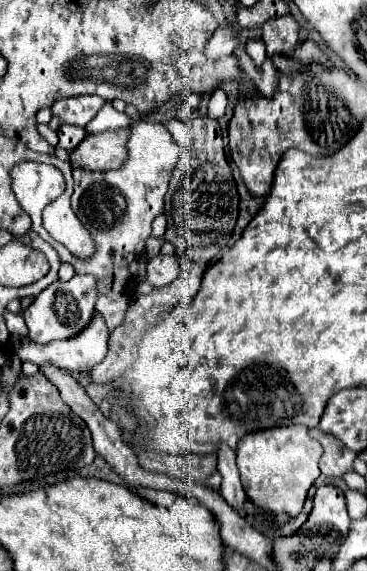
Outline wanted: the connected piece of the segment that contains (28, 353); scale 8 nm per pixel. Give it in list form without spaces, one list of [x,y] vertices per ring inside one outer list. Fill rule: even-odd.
[[[97,314],[97,316],[93,316],[93,320],[91,320],[91,324],[87,326],[87,330],[83,330],[81,334],[77,334],[77,336],[73,336],[73,338],[69,338],[69,340],[51,342],[51,344],[45,344],[45,346],[27,340],[27,342],[23,342],[23,344],[19,346],[17,356],[19,356],[21,362],[27,362],[27,360],[29,360],[29,362],[33,362],[33,364],[37,364],[37,366],[41,366],[41,364],[45,364],[45,362],[51,362],[51,364],[55,364],[55,366],[67,368],[69,372],[87,374],[93,366],[97,366],[97,364],[105,358],[105,354],[107,354],[107,338],[109,338],[109,330],[107,330],[103,318]]]

